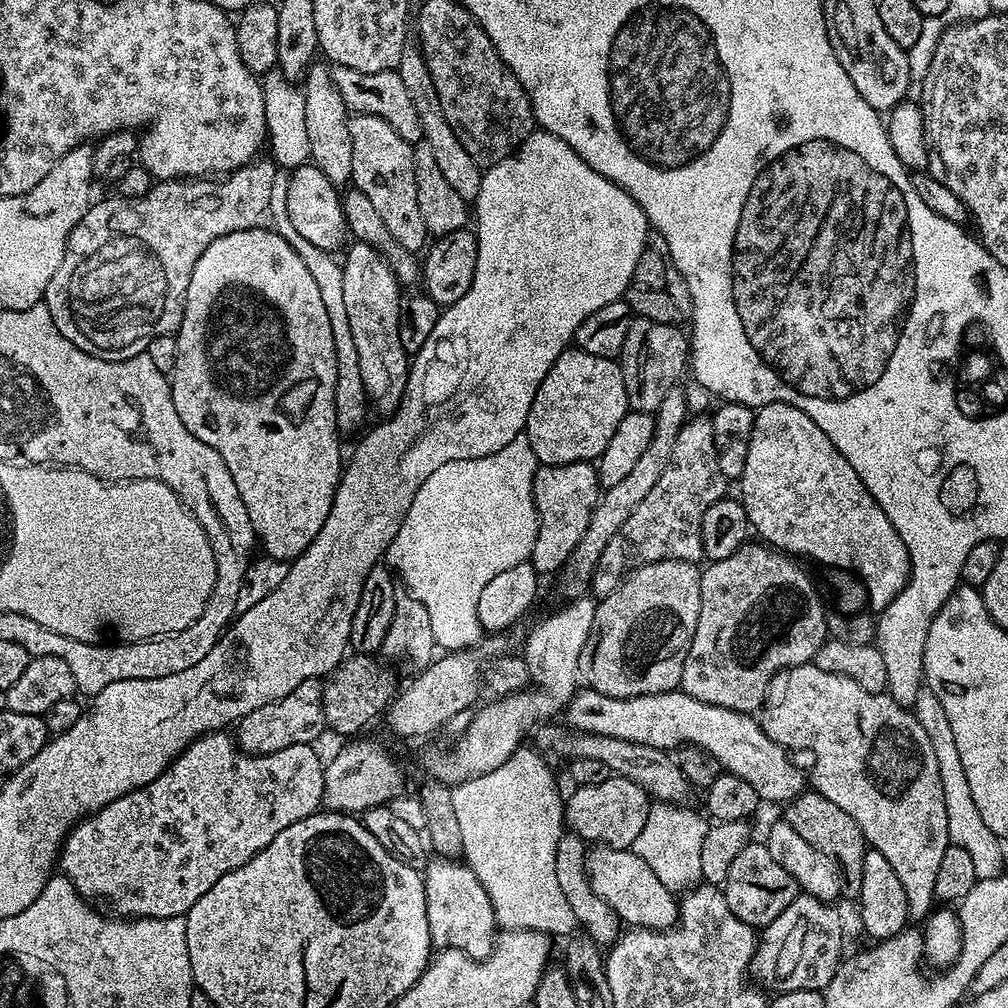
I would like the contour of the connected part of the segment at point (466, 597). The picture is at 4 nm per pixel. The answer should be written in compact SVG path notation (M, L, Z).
M521 434L514 438L514 442L506 442L502 450L489 456L446 462L446 466L438 466L438 470L434 470L434 474L422 482L418 494L414 494L414 502L387 550L386 560L403 587L414 598L418 598L422 606L426 606L437 649L477 647L482 639L478 598L486 582L502 574L502 570L510 570L510 566L518 566L529 559L532 540L538 534L540 521L532 497L532 479L536 476L537 467L538 461L528 444L528 437Z

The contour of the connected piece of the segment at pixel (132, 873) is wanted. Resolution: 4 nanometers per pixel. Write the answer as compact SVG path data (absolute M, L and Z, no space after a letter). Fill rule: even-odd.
M207 735L198 737L194 743L181 751L180 755L172 761L169 768L157 780L150 782L144 788L137 788L134 792L126 793L122 798L101 808L99 812L85 816L75 828L69 831L58 853L58 868L63 875L68 877L69 882L76 887L76 891L81 896L92 902L105 900L116 911L113 913L120 918L165 920L171 916L183 917L190 910L190 906L194 906L194 902L198 902L198 898L202 898L202 894L206 894L206 890L210 890L210 886L214 886L214 882L218 882L218 878L222 878L222 874L250 862L250 858L254 858L254 854L258 854L270 842L274 842L274 838L278 838L278 834L282 834L282 830L286 830L286 826L294 826L294 822L313 815L319 809L316 807L321 807L324 804L326 764L323 759L320 761L319 754L315 752L317 749L313 745L295 744L286 746L286 750L278 750L265 756L253 756L239 750L224 752L223 746L218 741L212 740L208 744L208 740L212 739L209 739Z

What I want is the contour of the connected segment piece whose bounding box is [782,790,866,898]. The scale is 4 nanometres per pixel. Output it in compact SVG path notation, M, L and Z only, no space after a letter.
M805 790L796 797L795 800L789 800L786 804L783 823L789 824L818 854L826 854L836 863L836 869L840 871L840 895L841 897L852 898L859 897L862 890L862 862L866 851L866 841L858 822L842 810L842 806L834 806L830 798L826 798L821 792L815 790Z

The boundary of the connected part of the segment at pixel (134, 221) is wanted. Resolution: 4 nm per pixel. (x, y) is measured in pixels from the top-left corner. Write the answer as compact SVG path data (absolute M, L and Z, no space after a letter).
M257 158L252 163L244 165L243 168L236 169L235 172L227 173L221 179L224 180L221 184L216 181L219 180L216 178L165 180L153 183L153 188L145 196L120 196L117 200L104 200L101 204L93 203L83 218L74 226L68 239L66 254L62 258L62 266L58 266L58 270L54 270L54 278L50 278L44 291L43 303L47 304L50 310L54 326L58 326L61 334L70 342L74 342L74 346L78 346L78 350L103 360L129 360L135 356L145 355L152 339L175 333L176 329L180 327L184 313L186 286L190 286L190 274L194 274L194 262L198 262L198 258L202 258L206 246L210 246L210 242L214 242L226 234L255 228L263 221L260 219L268 212L270 189L274 187L274 174L277 170L277 165L271 159Z

